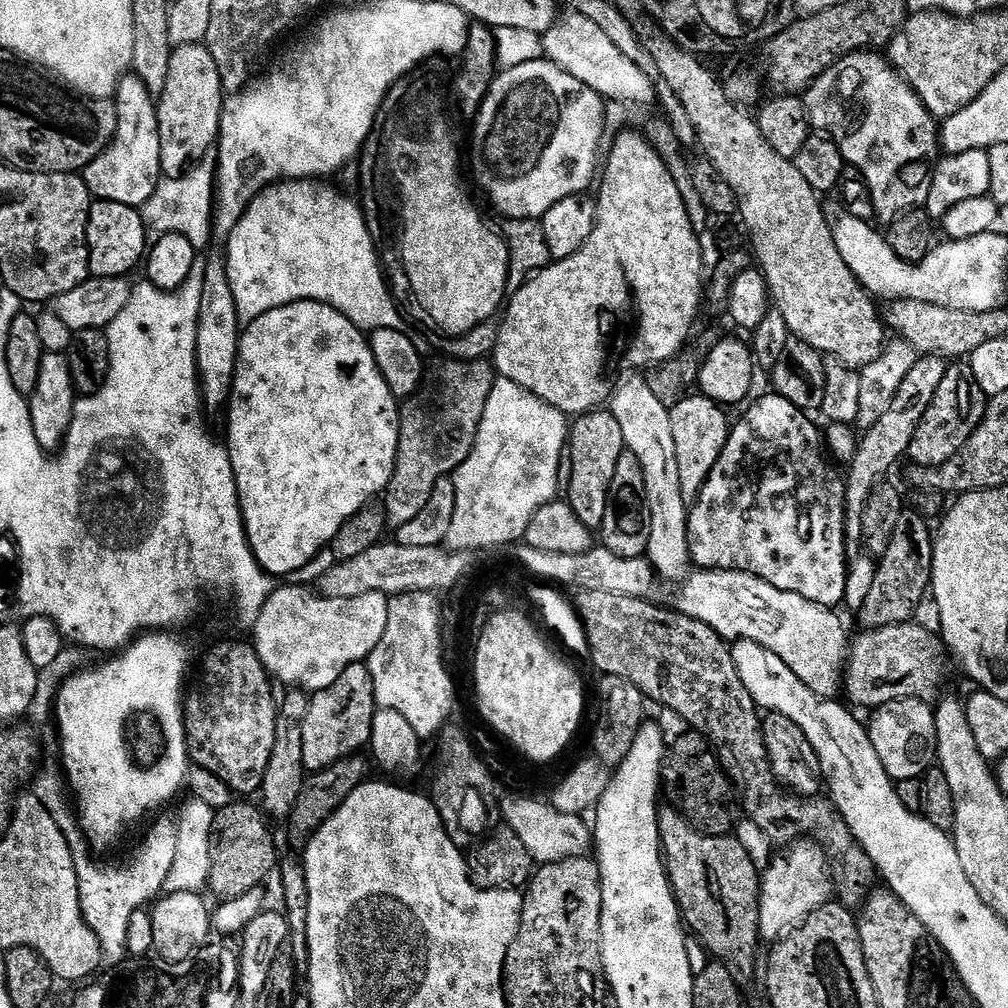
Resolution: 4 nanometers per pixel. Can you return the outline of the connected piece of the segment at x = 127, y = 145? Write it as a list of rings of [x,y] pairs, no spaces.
[[[125,75],[116,88],[114,111],[116,114],[116,134],[111,145],[104,149],[102,159],[91,173],[90,192],[100,200],[120,204],[115,215],[120,218],[129,215],[128,208],[143,209],[155,188],[152,180],[161,180],[156,174],[156,140],[160,137],[160,124],[156,121],[157,101],[139,77]]]

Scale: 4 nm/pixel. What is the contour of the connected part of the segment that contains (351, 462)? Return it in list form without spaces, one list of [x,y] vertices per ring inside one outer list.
[[[299,300],[286,307],[263,312],[243,329],[240,349],[236,355],[236,375],[232,378],[228,412],[228,457],[234,470],[236,493],[240,499],[240,513],[247,530],[248,545],[251,547],[261,568],[273,577],[303,571],[305,565],[313,562],[320,551],[336,537],[346,521],[373,503],[375,496],[383,497],[392,485],[398,458],[398,436],[401,405],[396,395],[386,386],[386,378],[378,370],[378,362],[372,353],[369,337],[354,322],[347,320],[341,312],[317,300]]]

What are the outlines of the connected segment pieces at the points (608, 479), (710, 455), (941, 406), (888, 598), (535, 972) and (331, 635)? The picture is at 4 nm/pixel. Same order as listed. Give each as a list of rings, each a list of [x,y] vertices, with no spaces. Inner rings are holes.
[[[597,410],[587,413],[575,421],[570,428],[570,460],[572,456],[572,481],[568,484],[566,503],[574,510],[574,514],[589,530],[596,530],[603,525],[610,507],[610,493],[614,482],[614,470],[618,466],[618,458],[625,451],[622,438],[622,426],[618,426],[615,416],[608,410]]]
[[[684,398],[669,407],[675,456],[678,462],[678,478],[684,483],[682,487],[684,497],[697,492],[698,486],[703,488],[708,475],[712,473],[712,467],[716,464],[717,458],[724,452],[730,436],[732,426],[722,414],[723,409],[707,402],[701,403],[696,398],[692,400]]]
[[[958,362],[949,365],[948,372],[944,376],[927,412],[923,416],[920,427],[909,446],[907,459],[920,463],[920,465],[932,464],[940,466],[945,464],[965,446],[970,430],[962,424],[964,408],[970,402],[970,388],[974,386],[973,372],[969,363]]]
[[[904,514],[890,539],[889,549],[879,561],[872,589],[862,601],[864,620],[869,629],[888,630],[902,626],[916,612],[931,589],[932,535],[930,525],[920,516]]]
[[[573,859],[557,864],[543,865],[527,881],[522,910],[521,929],[516,935],[516,943],[512,945],[512,954],[508,958],[508,976],[512,976],[512,1000],[514,998],[534,998],[528,996],[528,988],[532,992],[540,992],[543,984],[566,984],[566,980],[578,980],[580,974],[586,974],[586,982],[602,982],[598,974],[597,932],[599,932],[600,870],[592,860]]]
[[[277,587],[255,617],[256,640],[254,647],[264,669],[281,680],[284,686],[292,686],[292,676],[308,676],[312,694],[326,690],[338,682],[338,678],[351,664],[364,664],[380,647],[388,622],[389,597],[383,592],[366,593],[352,598],[328,599],[308,593],[304,588]]]

